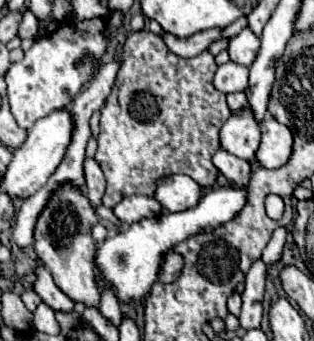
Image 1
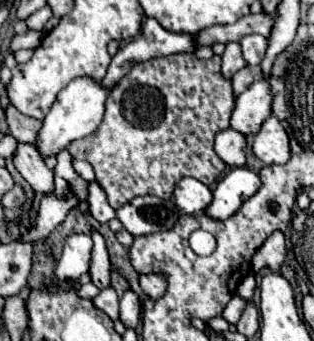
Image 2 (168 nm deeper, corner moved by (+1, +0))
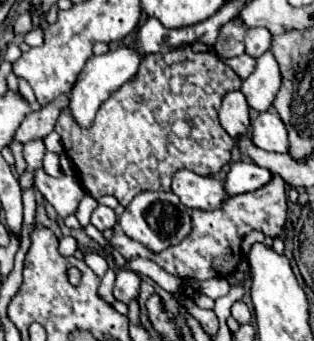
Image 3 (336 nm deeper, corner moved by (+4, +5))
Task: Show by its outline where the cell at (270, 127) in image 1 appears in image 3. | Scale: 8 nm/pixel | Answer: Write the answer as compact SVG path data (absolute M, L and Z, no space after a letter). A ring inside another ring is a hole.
M272 110L260 112L252 122L252 142L270 152L286 152L288 150L288 136L280 116Z

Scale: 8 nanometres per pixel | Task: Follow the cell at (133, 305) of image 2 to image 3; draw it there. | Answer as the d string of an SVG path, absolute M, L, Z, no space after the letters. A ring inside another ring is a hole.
M128 268L120 270L118 278L116 278L116 284L114 284L116 300L130 302L134 296L138 296L138 290L140 290L140 276L136 272L128 270Z

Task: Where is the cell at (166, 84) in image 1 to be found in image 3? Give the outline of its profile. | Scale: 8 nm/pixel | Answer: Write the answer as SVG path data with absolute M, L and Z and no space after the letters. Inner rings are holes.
M180 46L170 50L168 54L146 54L138 74L126 82L120 90L116 90L98 110L94 124L86 128L78 128L74 124L74 118L70 116L70 110L64 108L56 120L56 132L62 138L64 154L70 158L70 162L76 168L76 176L82 184L82 188L92 198L102 198L106 194L114 196L122 206L128 206L130 200L146 190L170 190L172 176L186 168L192 170L198 176L214 176L222 170L224 164L230 162L230 150L236 146L236 142L226 134L226 130L218 122L218 108L222 104L222 98L230 90L238 90L242 86L242 80L236 76L236 72L226 66L216 52L204 52L196 54L190 46ZM176 120L186 120L192 130L190 138L182 140L178 138L170 126Z

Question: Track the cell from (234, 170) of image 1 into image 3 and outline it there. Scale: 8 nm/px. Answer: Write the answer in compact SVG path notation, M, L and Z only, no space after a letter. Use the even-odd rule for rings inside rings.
M240 90L228 92L222 100L222 108L218 110L222 128L232 136L240 136L248 132L250 126L250 106L246 104L246 98Z

